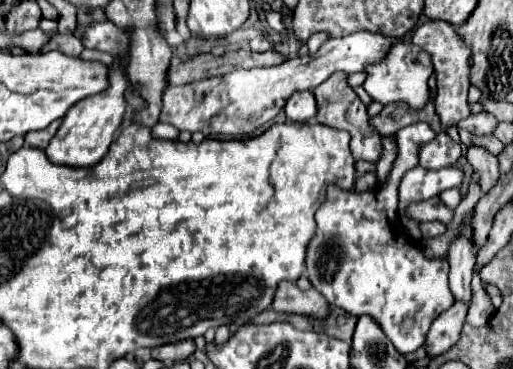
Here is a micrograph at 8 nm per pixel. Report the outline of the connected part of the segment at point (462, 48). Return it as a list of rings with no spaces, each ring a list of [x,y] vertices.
[[[425,22],[417,28],[413,36],[413,44],[421,46],[425,52],[431,54],[435,76],[437,76],[437,114],[441,118],[441,126],[447,132],[451,126],[457,126],[461,120],[471,116],[469,104],[467,104],[467,90],[469,90],[469,46],[459,38],[457,30],[449,26],[447,22]]]

